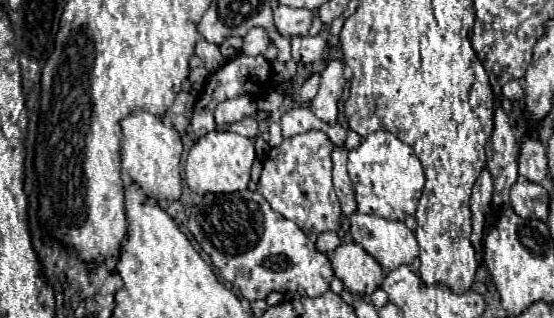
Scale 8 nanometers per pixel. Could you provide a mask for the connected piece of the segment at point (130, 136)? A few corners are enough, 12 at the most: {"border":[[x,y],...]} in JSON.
{"border":[[150,112],[120,120],[122,172],[154,200],[180,198],[182,140]]}

